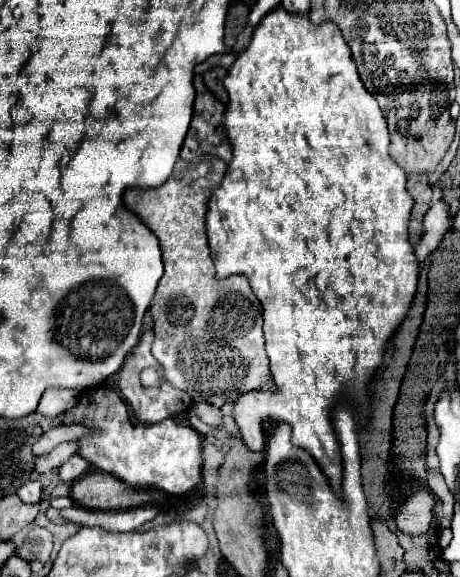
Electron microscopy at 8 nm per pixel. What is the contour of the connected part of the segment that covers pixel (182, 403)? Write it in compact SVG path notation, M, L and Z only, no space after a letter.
M144 331L144 335L140 337L140 343L134 347L134 351L128 355L124 367L120 369L120 393L124 395L124 399L130 403L132 411L134 411L134 417L142 423L160 423L168 417L176 417L180 413L184 413L190 405L192 405L192 399L188 397L188 393L180 391L180 389L174 389L164 377L162 377L162 383L158 389L148 389L148 387L142 387L140 383L140 371L144 367L154 367L154 369L160 369L160 363L154 359L150 347L152 347L152 341L154 341L154 331Z

